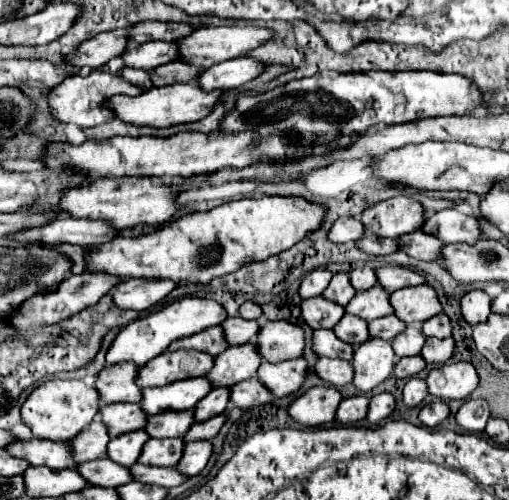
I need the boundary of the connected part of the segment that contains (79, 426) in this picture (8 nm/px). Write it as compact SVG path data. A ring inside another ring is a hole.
M52 379L42 383L38 389L30 393L30 397L22 405L22 421L32 429L32 433L40 439L50 441L72 441L98 413L98 391L94 387L86 387L82 381L68 379Z

